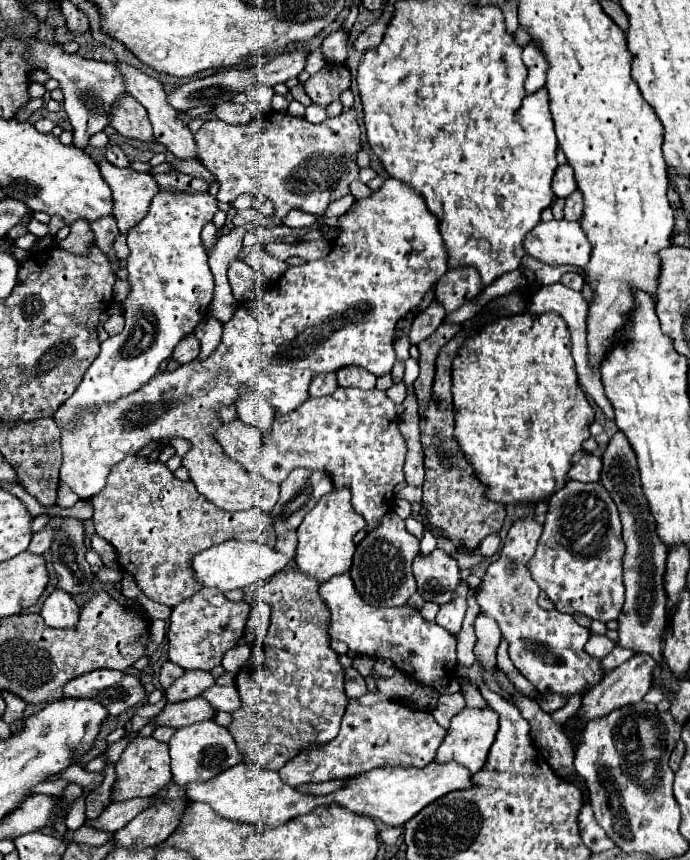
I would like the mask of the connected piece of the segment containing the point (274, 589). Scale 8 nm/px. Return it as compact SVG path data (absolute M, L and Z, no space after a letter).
M296 569L288 573L276 573L268 583L256 589L256 601L270 605L270 627L268 633L254 645L252 657L236 675L236 689L242 699L242 709L232 713L232 725L228 731L234 735L244 761L256 763L264 769L278 771L288 759L302 753L310 745L322 747L330 743L338 731L344 717L348 697L344 693L344 667L338 661L338 653L330 647L330 611L318 595L320 583L310 579L310 575L300 575Z

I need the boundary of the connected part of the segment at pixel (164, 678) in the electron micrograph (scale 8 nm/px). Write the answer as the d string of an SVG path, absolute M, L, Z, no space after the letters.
M166 661L162 665L162 671L160 671L160 685L164 689L168 689L174 683L174 679L178 679L180 675L184 675L184 669L178 667L178 665L174 665L172 661Z

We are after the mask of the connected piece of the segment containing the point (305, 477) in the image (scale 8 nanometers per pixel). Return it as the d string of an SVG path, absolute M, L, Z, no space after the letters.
M304 467L294 469L284 481L280 499L272 509L274 533L296 531L302 523L302 517L316 505L316 501L330 493L334 487L330 483L330 475L324 471L310 471Z

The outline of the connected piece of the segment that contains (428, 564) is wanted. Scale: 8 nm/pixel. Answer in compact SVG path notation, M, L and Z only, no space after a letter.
M436 549L428 557L418 555L414 561L414 577L422 599L434 601L438 605L452 603L454 591L458 583L462 583L456 561L442 549Z

